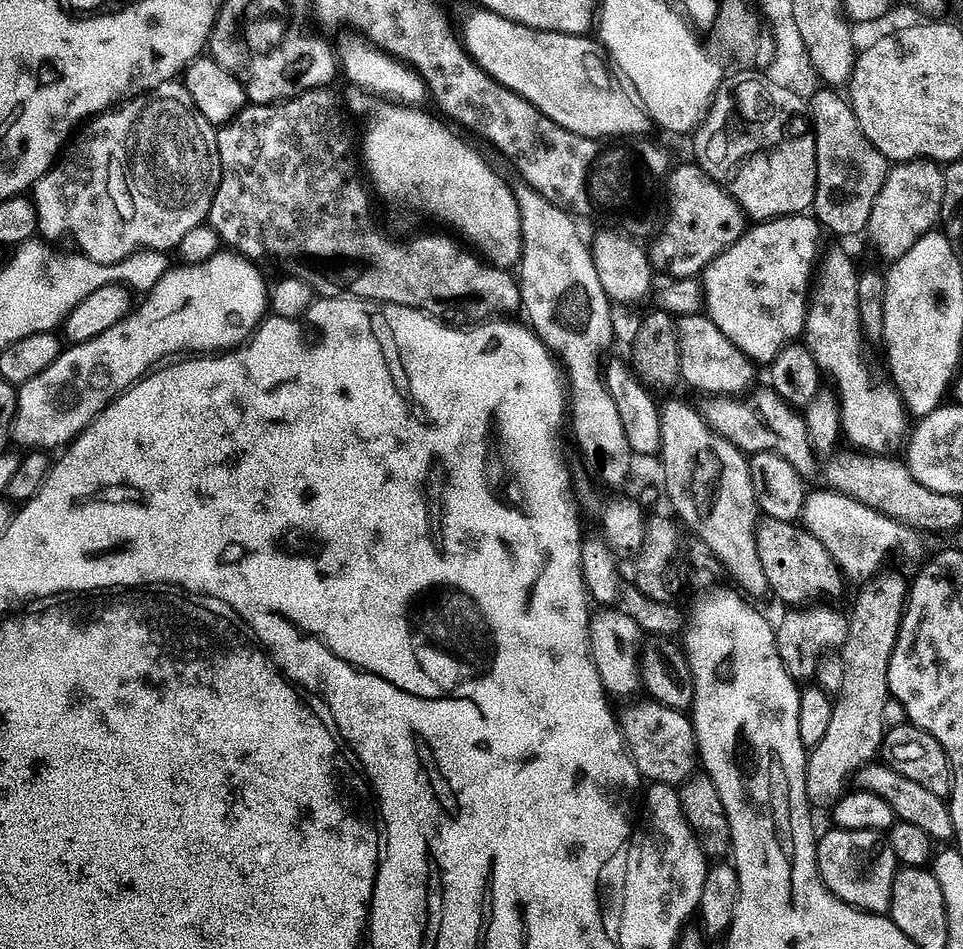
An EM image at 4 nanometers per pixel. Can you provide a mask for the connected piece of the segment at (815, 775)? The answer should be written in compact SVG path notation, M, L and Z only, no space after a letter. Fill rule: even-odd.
M850 636L846 645L848 652L848 669L844 672L844 689L835 701L833 721L826 733L826 738L811 749L808 758L808 796L813 809L825 808L831 810L841 798L849 791L848 783L859 777L863 768L868 767L881 755L886 735L886 725L883 715L886 704L890 699L888 690L888 675L890 674L890 662L896 649L896 643L900 636Z

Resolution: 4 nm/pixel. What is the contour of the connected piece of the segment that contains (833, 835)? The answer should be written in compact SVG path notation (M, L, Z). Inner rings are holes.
M831 830L818 840L818 862L824 885L842 902L863 912L884 914L892 907L898 861L887 839L878 832Z

